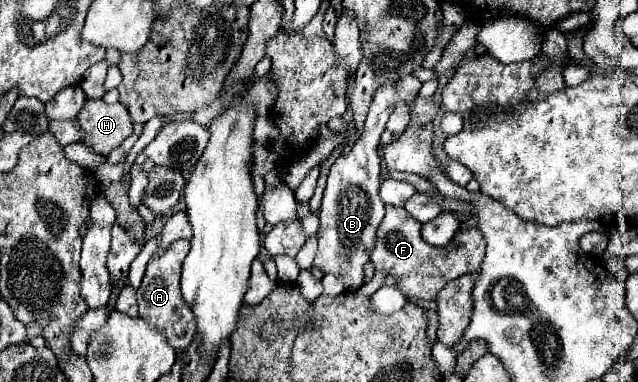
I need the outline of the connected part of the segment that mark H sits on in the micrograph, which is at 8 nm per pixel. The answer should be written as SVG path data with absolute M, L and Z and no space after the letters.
M88 99L76 119L86 135L86 145L102 157L132 135L132 119L122 103L106 105L102 99Z

